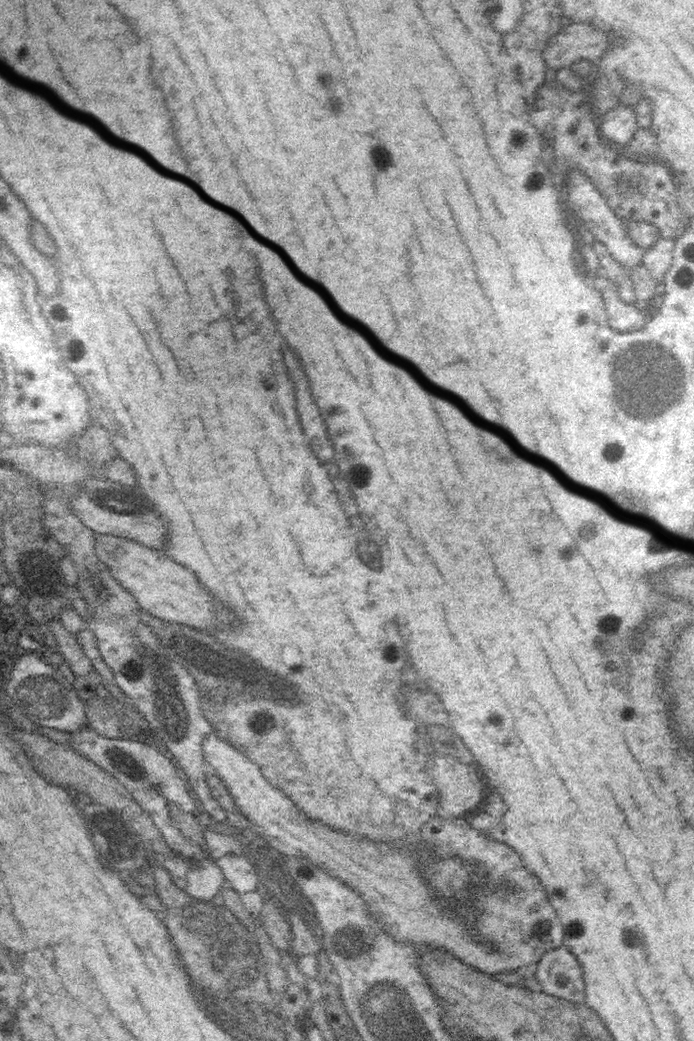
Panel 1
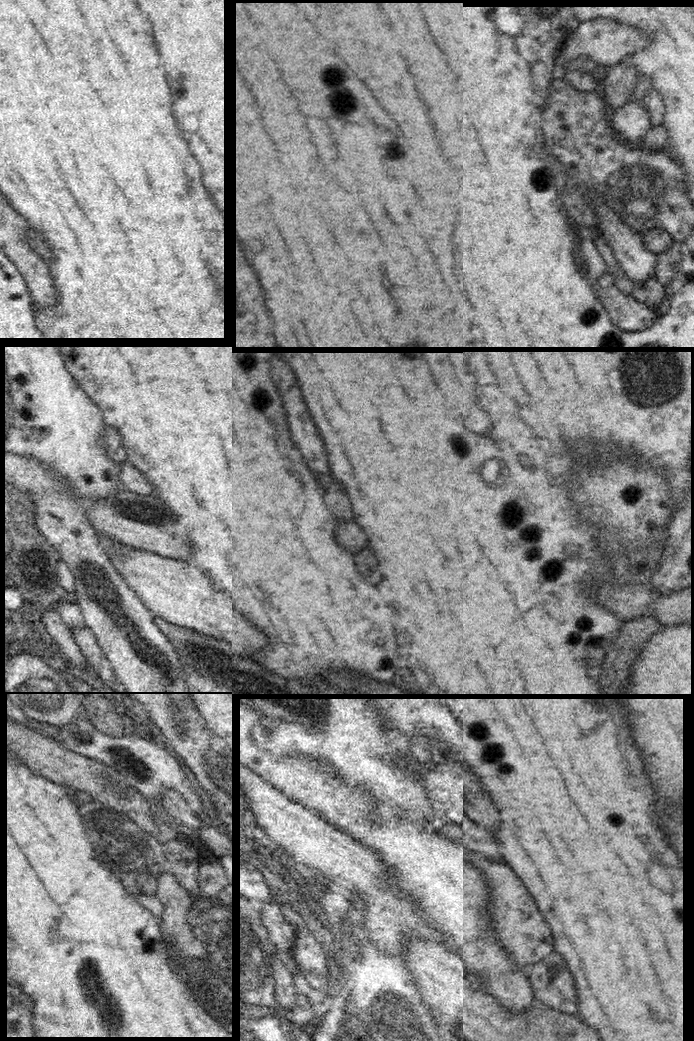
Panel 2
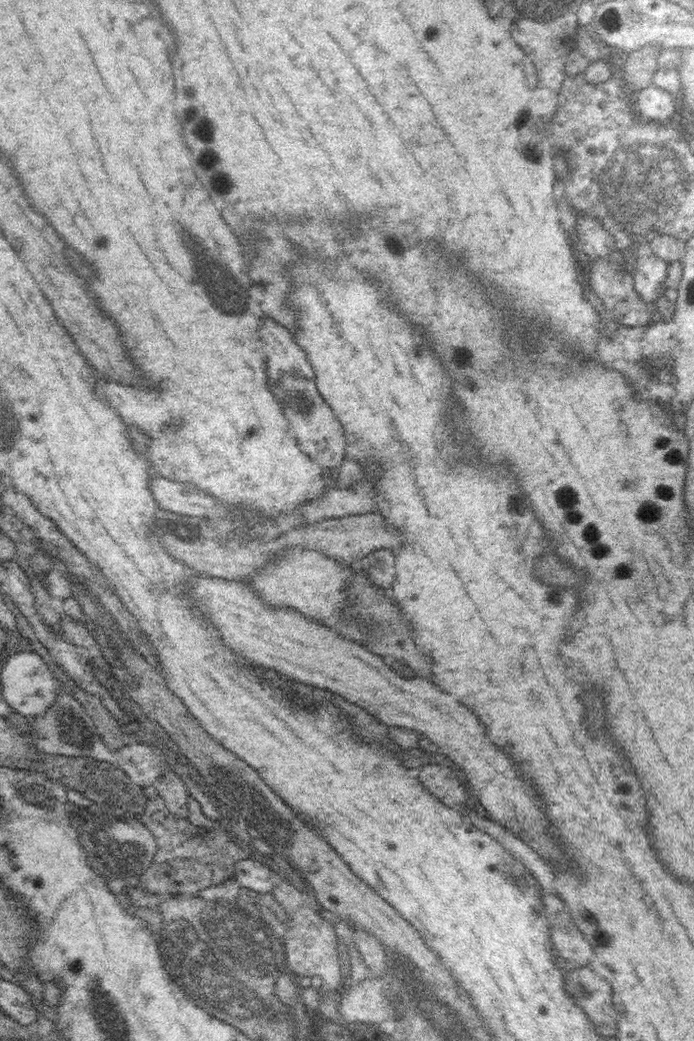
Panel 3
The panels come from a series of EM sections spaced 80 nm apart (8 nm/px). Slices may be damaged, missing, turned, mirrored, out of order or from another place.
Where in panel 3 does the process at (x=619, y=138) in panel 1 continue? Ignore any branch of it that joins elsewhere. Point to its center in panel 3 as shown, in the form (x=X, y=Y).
(x=653, y=103)

